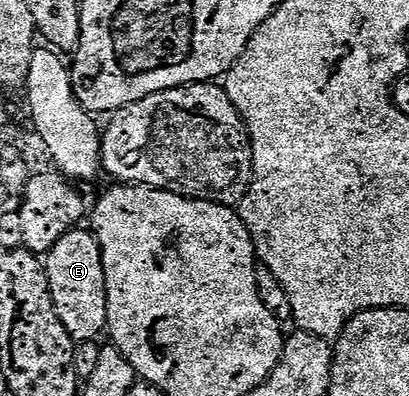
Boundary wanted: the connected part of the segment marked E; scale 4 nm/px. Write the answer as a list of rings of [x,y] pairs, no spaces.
[[[77,227],[67,233],[46,257],[48,282],[58,319],[62,319],[66,331],[77,343],[96,341],[99,333],[103,334],[108,327],[108,288],[104,274],[104,256],[95,232],[85,229]]]

